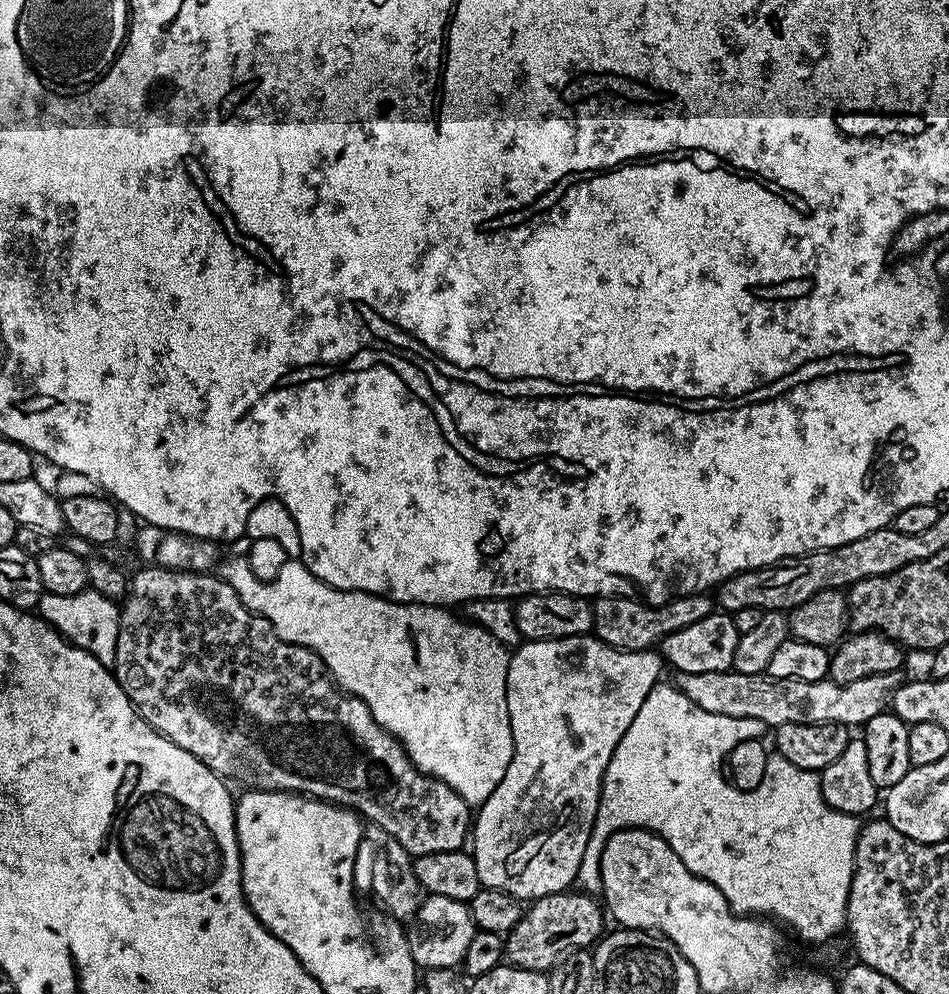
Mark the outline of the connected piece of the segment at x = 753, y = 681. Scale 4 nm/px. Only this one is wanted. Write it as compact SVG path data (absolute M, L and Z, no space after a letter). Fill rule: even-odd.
M735 670L706 674L676 672L674 676L676 687L690 698L690 702L694 702L694 706L702 706L702 710L710 710L710 714L726 714L726 718L758 718L758 722L765 726L802 722L858 728L885 711L892 693L903 682L901 671L881 672L846 684L834 683L827 678L818 682L802 682L798 678L774 678L763 672L742 674Z

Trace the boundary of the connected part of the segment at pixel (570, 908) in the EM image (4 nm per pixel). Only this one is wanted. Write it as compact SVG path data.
M569 890L531 901L523 909L518 923L506 934L504 954L507 963L513 968L547 973L565 953L587 949L601 935L602 908L597 901L596 905L592 900L595 899L583 891Z

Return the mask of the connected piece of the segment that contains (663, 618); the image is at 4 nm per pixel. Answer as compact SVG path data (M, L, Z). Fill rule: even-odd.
M708 594L682 596L658 605L631 596L602 596L592 604L592 632L597 640L605 640L612 648L643 652L659 645L674 630L682 630L682 626L690 626L690 622L702 622L702 618L713 611L714 600Z

